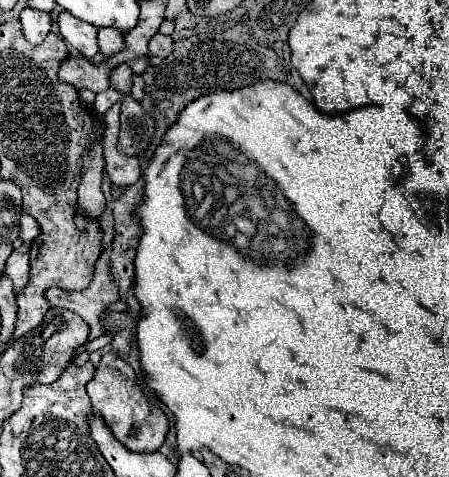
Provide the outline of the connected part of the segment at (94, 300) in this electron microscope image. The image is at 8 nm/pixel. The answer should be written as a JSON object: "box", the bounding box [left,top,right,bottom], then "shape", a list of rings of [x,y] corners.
{"box":[47,245,119,341],"shape":[[[113,245],[101,253],[101,259],[95,263],[95,277],[91,279],[91,285],[87,289],[71,293],[63,289],[49,289],[47,301],[53,307],[69,309],[89,323],[91,337],[87,337],[87,341],[93,341],[105,333],[101,315],[107,309],[107,305],[119,301],[119,287],[115,285],[111,275],[111,249]]]}

